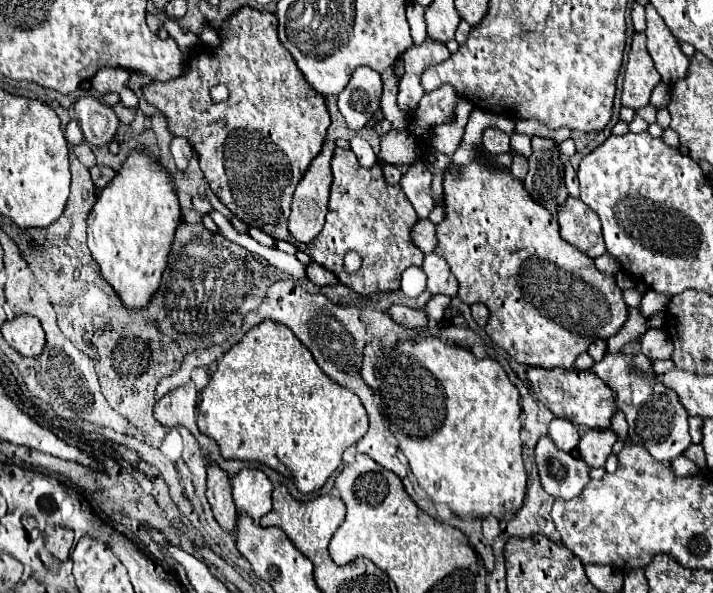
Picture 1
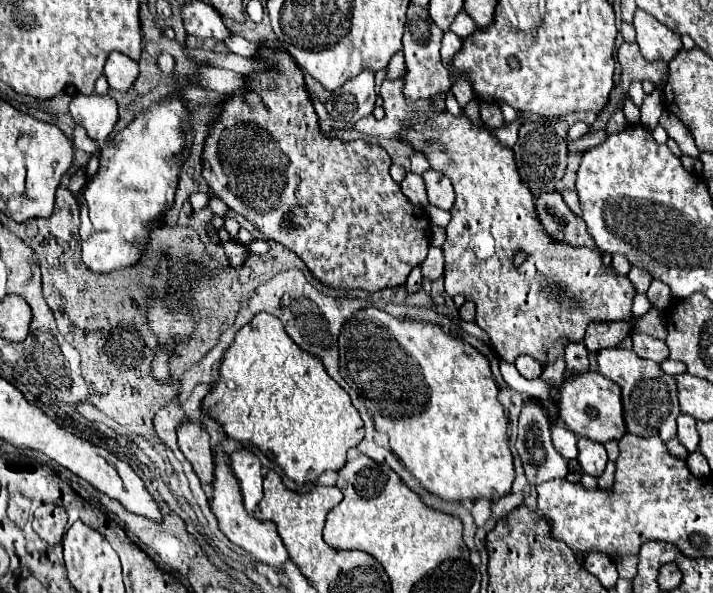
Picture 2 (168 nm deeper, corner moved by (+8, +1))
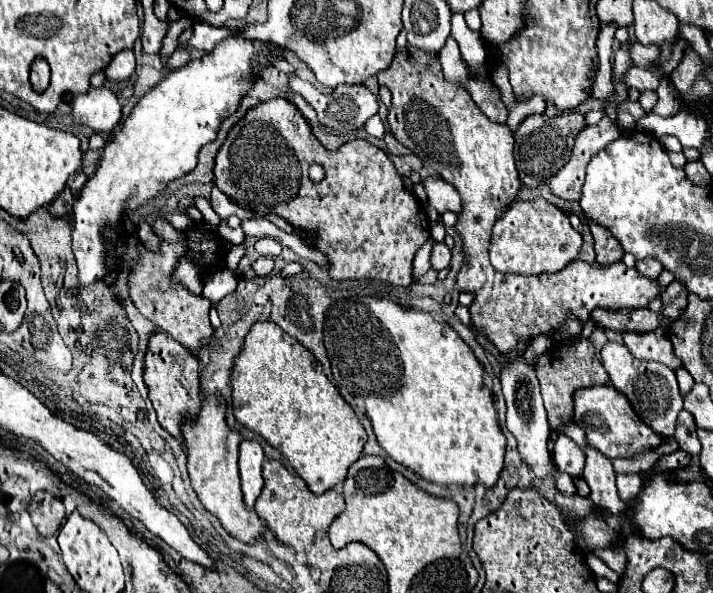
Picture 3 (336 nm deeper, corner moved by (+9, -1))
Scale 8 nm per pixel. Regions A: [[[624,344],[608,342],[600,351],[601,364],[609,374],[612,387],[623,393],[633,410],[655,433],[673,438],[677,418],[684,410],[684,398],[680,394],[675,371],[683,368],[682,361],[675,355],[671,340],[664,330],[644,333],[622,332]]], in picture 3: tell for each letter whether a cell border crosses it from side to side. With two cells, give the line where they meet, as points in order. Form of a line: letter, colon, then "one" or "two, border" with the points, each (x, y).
A: two, border (625, 344), (628, 350), (637, 358), (661, 362), (674, 371)

